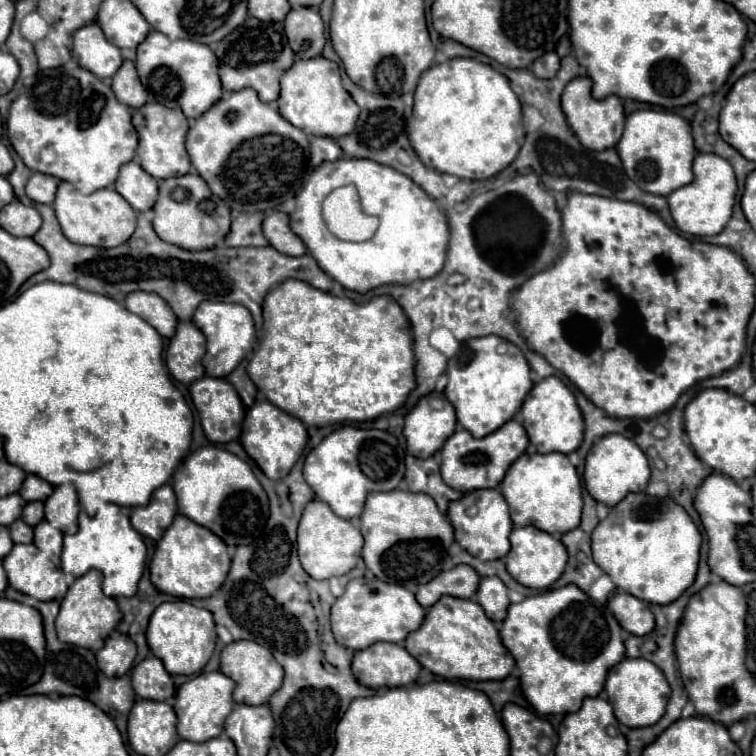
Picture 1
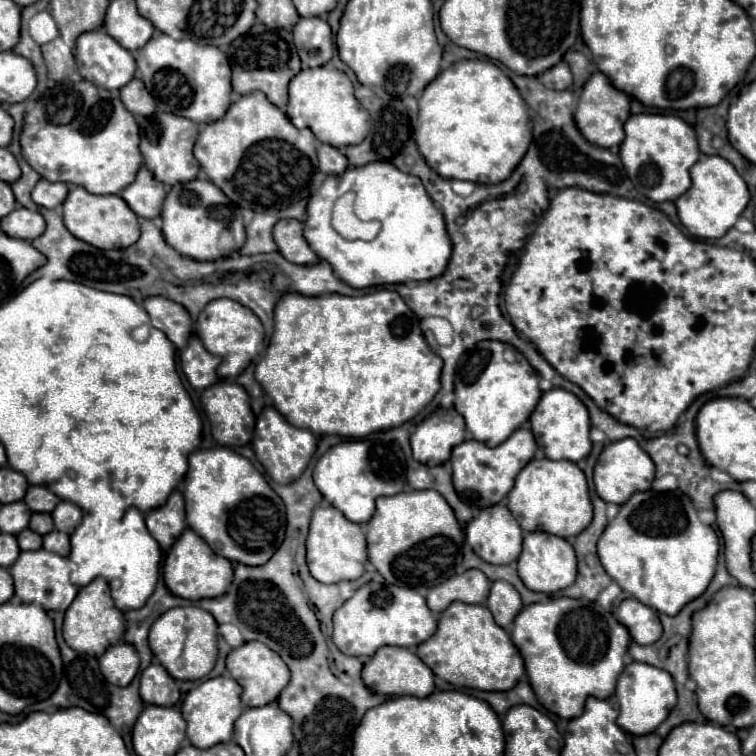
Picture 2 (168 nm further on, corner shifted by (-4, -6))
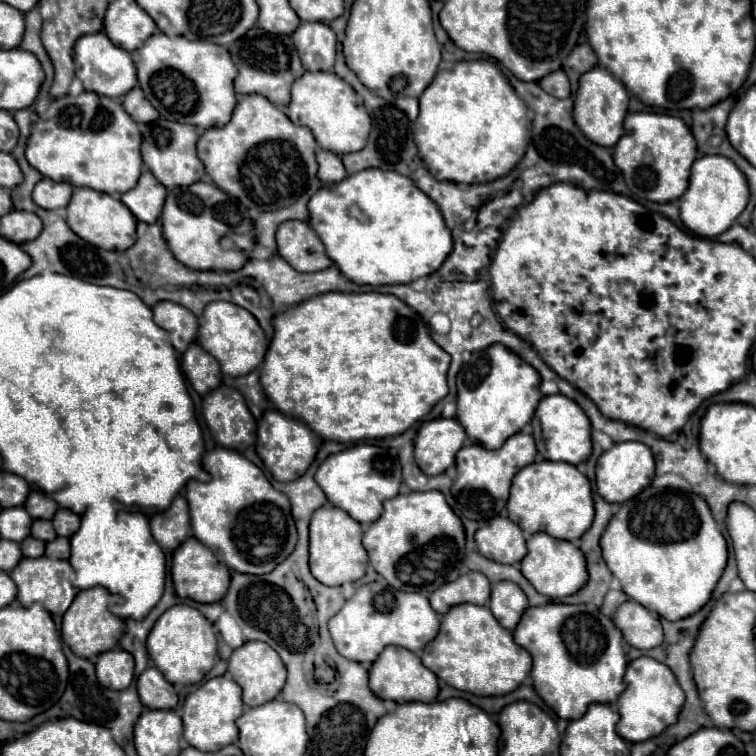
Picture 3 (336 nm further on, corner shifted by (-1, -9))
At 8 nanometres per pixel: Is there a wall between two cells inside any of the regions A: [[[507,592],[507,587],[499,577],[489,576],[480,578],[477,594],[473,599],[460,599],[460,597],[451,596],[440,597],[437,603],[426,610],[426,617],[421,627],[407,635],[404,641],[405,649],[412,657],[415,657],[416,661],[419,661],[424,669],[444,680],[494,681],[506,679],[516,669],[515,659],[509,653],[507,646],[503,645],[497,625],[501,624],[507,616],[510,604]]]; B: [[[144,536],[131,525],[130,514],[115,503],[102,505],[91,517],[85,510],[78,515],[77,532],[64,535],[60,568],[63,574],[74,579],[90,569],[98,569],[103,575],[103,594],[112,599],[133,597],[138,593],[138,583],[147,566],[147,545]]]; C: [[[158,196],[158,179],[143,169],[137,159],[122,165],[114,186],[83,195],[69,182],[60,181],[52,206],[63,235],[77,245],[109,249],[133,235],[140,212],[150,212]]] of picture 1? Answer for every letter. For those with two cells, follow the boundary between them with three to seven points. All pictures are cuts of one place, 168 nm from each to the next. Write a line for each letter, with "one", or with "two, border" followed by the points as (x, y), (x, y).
A: two, border (473, 599), (484, 612), (497, 623)
B: one
C: two, border (114, 186), (125, 200), (138, 213)

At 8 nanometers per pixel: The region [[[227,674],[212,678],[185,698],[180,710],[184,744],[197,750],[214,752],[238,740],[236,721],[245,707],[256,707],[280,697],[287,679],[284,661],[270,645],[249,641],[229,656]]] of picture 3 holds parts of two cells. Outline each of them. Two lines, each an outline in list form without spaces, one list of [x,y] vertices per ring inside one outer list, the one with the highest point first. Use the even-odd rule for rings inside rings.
[[[249,641],[236,648],[229,658],[227,674],[240,686],[246,708],[261,706],[280,697],[287,679],[287,669],[282,658],[270,645],[262,641]]]
[[[229,674],[212,678],[185,698],[180,710],[184,744],[197,750],[214,752],[238,740],[236,721],[244,713],[242,690]]]

